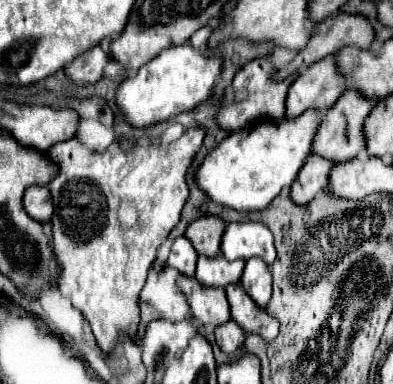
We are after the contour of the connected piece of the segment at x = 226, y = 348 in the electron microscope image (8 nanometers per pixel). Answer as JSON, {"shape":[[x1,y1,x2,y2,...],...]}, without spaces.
{"shape":[[228,321,220,327,216,327,216,343,226,355,232,355,234,351,238,351,244,345,244,339,246,337,244,337,242,329,234,321]]}

